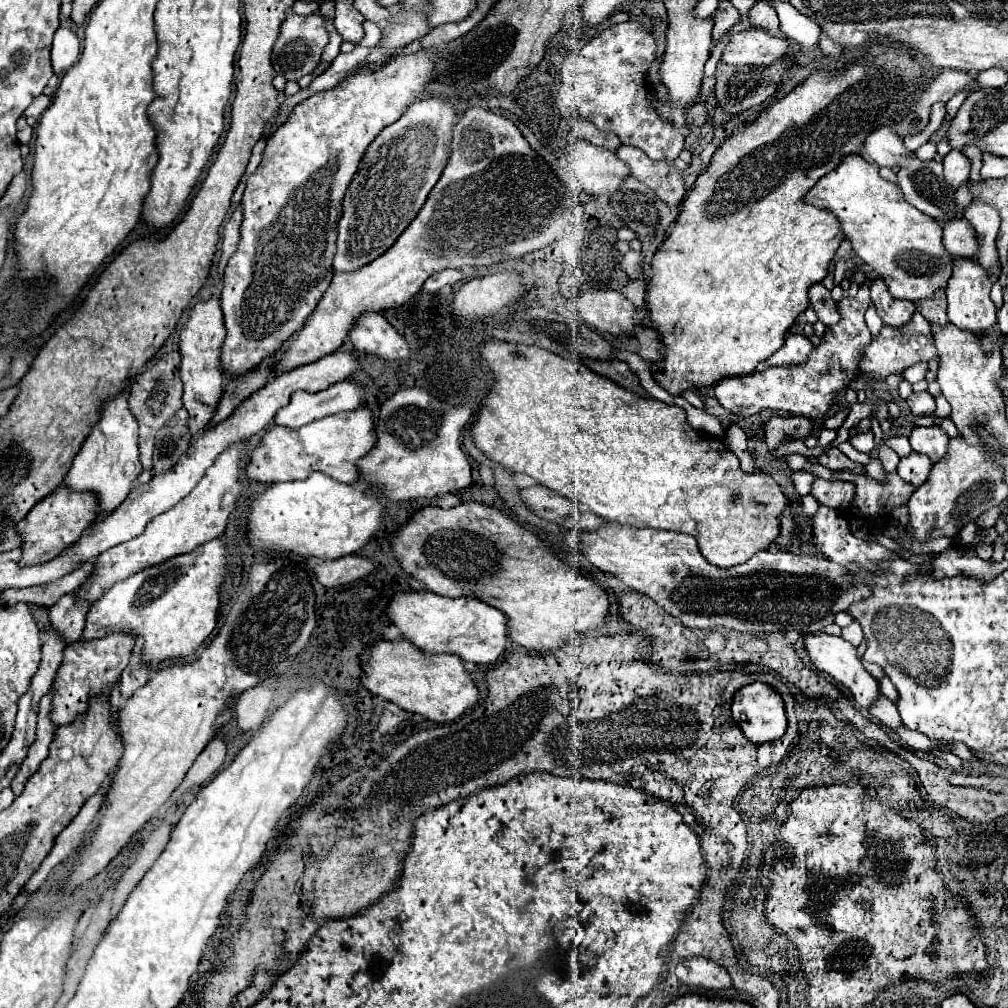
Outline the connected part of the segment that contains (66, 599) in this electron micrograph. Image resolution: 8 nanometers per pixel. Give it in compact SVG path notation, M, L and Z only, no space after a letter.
M64 595L50 609L50 623L66 645L76 643L80 639L88 607L90 603L82 603L80 599L74 599L74 595Z

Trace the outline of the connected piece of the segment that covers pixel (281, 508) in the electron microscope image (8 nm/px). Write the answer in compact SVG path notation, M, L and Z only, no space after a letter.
M312 473L304 481L274 483L256 495L248 511L248 543L268 553L338 559L362 549L380 527L382 505L370 489L344 485L324 473Z

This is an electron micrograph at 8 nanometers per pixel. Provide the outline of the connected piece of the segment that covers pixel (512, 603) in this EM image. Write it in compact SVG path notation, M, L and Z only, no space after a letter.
M462 503L452 509L424 507L390 539L402 571L446 597L476 597L506 615L510 641L538 653L562 647L572 633L606 623L608 595L560 561L534 533L496 507Z

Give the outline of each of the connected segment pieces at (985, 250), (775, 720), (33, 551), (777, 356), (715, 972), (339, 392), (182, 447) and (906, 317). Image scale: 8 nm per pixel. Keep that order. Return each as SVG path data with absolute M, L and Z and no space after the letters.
M972 201L972 205L966 209L964 217L972 223L972 227L978 233L980 253L978 253L976 261L998 277L1000 261L998 261L998 251L996 251L996 235L998 235L998 227L1000 227L1000 215L998 215L996 207L982 203L982 201Z
M752 683L736 691L732 719L750 743L762 745L786 733L786 713L780 695L766 683Z
M64 485L46 499L42 499L40 503L36 503L36 507L22 521L16 523L16 531L20 531L20 539L22 539L20 567L52 561L56 555L60 555L64 549L76 543L82 531L94 523L96 503L98 499L94 493L74 493L68 491Z
M788 335L786 343L766 361L766 365L798 365L806 361L810 351L812 343L806 335Z
M704 957L682 959L676 965L676 977L684 985L690 985L694 989L704 989L704 991L720 991L732 987L728 971L724 971L724 967Z
M350 381L334 383L332 387L318 391L318 393L296 391L296 395L292 395L288 407L282 407L276 413L274 423L282 425L282 427L298 429L298 427L312 423L316 419L322 419L326 415L358 409L360 401L362 401L360 393L362 393L362 389Z
M180 409L158 433L156 433L156 443L154 443L154 473L164 473L172 469L180 455L188 449L192 443L192 435L186 427L188 413Z
M882 279L872 281L870 295L872 295L872 303L876 307L876 313L880 315L884 325L902 327L902 325L906 325L910 321L910 317L916 311L914 303L902 301L902 299L892 299L892 295L888 293L888 287L886 287L886 283Z

